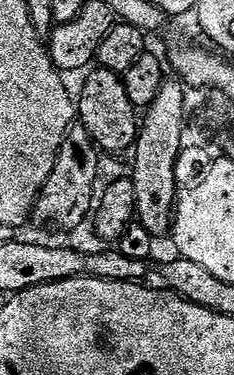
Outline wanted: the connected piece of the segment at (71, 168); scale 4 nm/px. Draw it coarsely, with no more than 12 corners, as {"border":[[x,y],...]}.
{"border":[[73,123],[31,219],[76,228],[94,212],[101,153]]}

